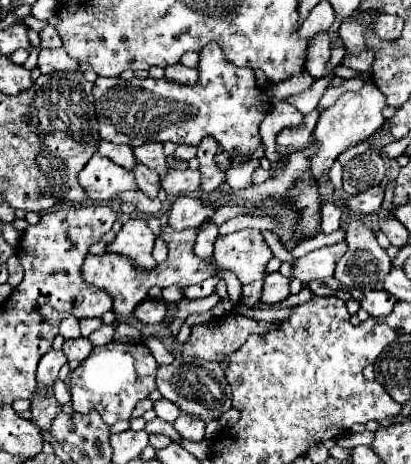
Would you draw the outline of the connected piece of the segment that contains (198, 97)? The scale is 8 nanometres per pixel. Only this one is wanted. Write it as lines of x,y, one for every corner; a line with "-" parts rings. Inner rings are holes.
217,42
207,44
199,52
199,60
215,62
199,62
199,80
195,86
167,78
97,78
93,96
101,138
135,148
147,142
199,146
205,136
213,136
219,144
219,152
227,152
229,158
253,154
261,144
259,126
271,108
267,92
259,90
251,68
229,64

